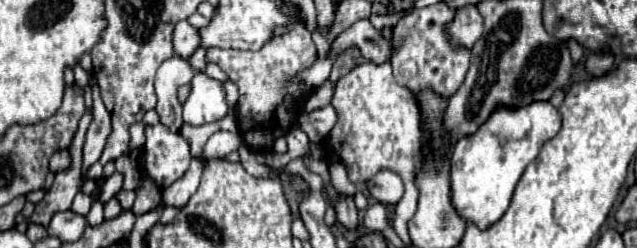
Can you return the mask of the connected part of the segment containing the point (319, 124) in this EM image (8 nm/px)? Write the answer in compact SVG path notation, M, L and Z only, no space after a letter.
M327 105L323 109L311 111L307 115L301 113L297 117L297 127L301 127L309 135L309 139L313 143L319 143L331 131L335 121L337 121L337 113L335 113L335 109L331 105Z

